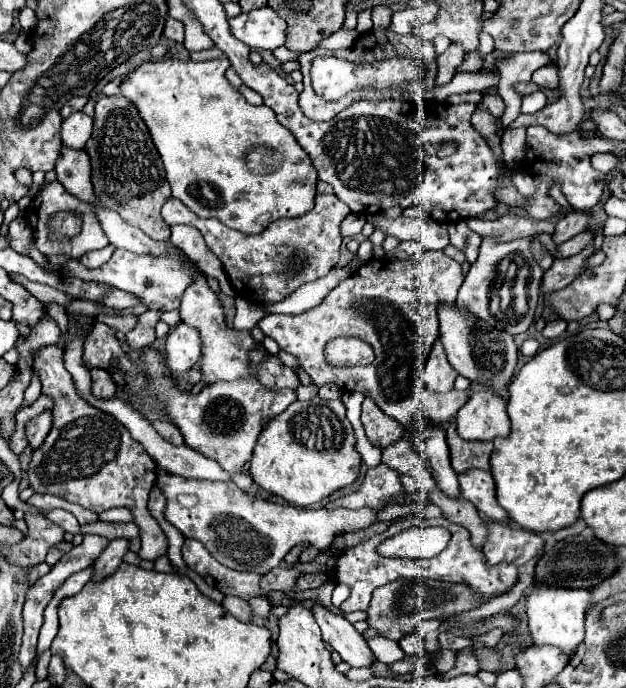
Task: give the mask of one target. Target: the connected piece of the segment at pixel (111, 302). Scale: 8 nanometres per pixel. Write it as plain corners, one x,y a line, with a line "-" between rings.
111,288
111,292
109,292
105,298
97,300
97,304
101,304
103,308
115,308
115,310
123,310
123,308
133,308
133,306
137,306
137,304
139,304
139,300
137,300
135,296
131,296
131,294
123,292
123,290

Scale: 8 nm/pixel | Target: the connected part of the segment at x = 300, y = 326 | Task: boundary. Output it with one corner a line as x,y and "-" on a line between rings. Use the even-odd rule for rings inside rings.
425,250
407,260
369,260
353,276
343,280
327,298
299,316
291,314
269,314
259,322
263,334
277,340
281,350
297,356
299,366
309,374
315,386
335,384
341,390
361,392
391,418
405,426
405,436
401,442
383,448
383,462
400,474
411,476
419,488
425,488
433,496
433,504
445,506
447,496
441,494
437,484
431,480
429,472
421,466
418,452
411,445
413,416
423,412
433,422
447,424
455,418
457,410
467,402
467,392
449,392
437,396
427,392
421,372
427,356
439,338
437,310
441,304
455,304
457,292
463,284
461,264
443,252
-
351,336
359,338
375,350
375,360
369,366
357,368
333,368
325,364
323,346
325,342

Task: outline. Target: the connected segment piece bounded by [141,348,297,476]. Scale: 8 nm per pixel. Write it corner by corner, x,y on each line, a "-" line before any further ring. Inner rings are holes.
145,348
141,360
147,364
149,372
153,374
151,380
155,384
157,400
169,412
173,424
181,430
185,444
189,448
201,452
203,456
219,462
221,468
229,474
251,476
249,472
243,470
243,466
247,464
247,456
251,456
257,436
261,432
261,418
279,416
289,404
293,404
297,400
295,390
273,392
269,388
261,388
257,378
251,376
249,380
221,382
221,384
205,386
201,390
201,394
193,396
189,392
181,392
175,386
169,386
169,384
165,386
165,376
163,376
165,364
163,364
163,358
159,358
159,356
163,356
163,354
157,350
-
149,362
153,362
153,364
149,364

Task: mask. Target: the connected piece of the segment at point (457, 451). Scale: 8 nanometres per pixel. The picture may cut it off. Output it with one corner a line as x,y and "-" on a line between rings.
451,422
447,426
447,442
451,450
451,466
457,474
479,468
479,470
489,470
489,458
493,452
493,442
465,442
457,436
455,424

